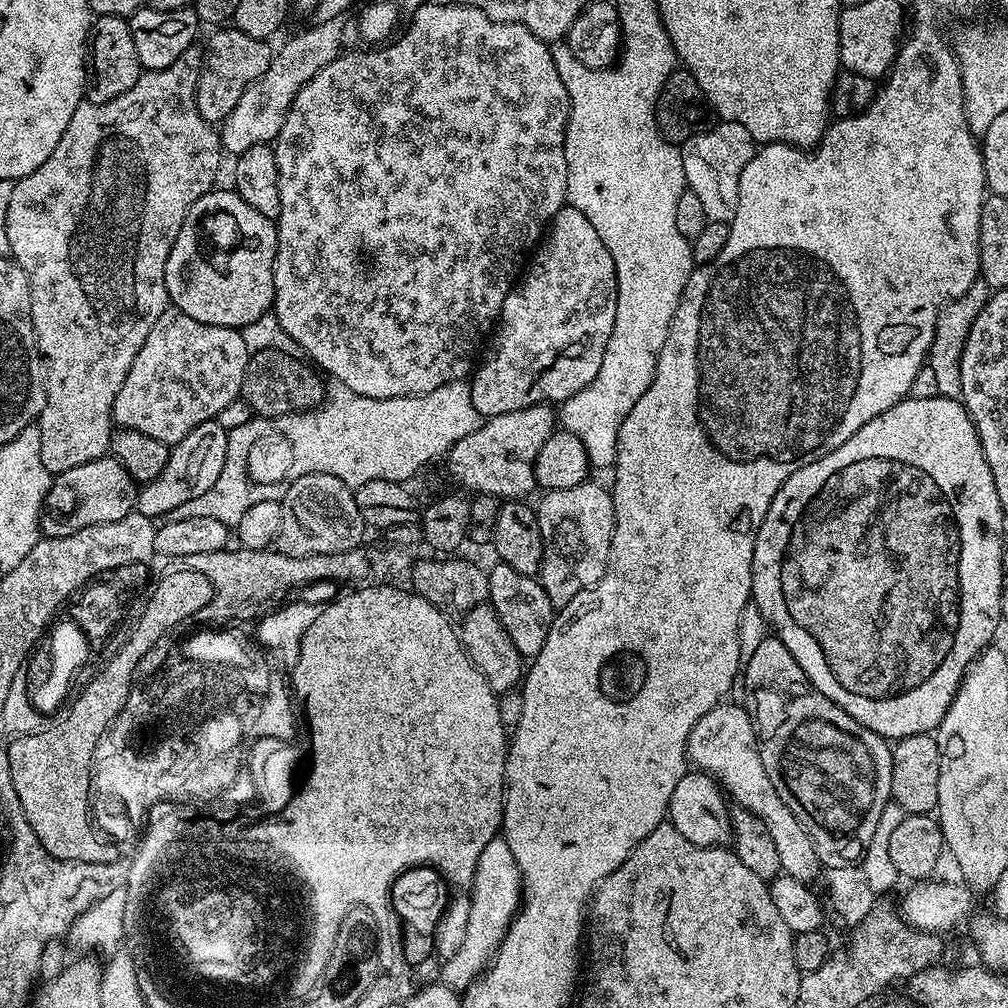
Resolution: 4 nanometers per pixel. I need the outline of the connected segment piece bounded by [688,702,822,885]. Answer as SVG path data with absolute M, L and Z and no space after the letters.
M721 702L706 714L702 714L702 718L694 726L694 730L690 730L688 759L699 771L707 772L713 780L720 784L735 805L750 810L750 814L758 814L758 818L762 818L762 822L766 822L770 834L774 837L774 846L778 849L783 875L792 876L807 885L811 885L812 880L818 879L819 876L821 879L822 865L806 826L802 826L802 822L798 822L798 818L794 818L794 810L790 810L790 806L786 806L786 802L782 802L782 798L778 798L778 790L774 790L774 782L770 782L770 774L766 774L766 766L762 766L760 743L756 741L756 728L752 725L752 717L747 707L735 702Z

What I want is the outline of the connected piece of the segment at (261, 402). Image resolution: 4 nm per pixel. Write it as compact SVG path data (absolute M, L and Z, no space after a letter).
M277 348L262 350L253 352L248 357L240 396L260 418L289 416L291 412L309 412L311 408L317 408L324 401L326 384L320 379L321 373L299 355L291 356Z

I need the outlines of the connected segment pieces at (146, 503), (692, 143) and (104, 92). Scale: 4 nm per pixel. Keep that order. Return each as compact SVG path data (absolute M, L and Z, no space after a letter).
M217 420L202 422L182 442L171 445L166 462L166 470L158 474L150 483L143 485L136 494L135 511L153 518L167 517L178 506L206 494L214 482L218 482L218 474L222 474L222 466L226 466L226 442L228 429L223 428Z
M720 120L716 122L713 128L707 128L697 130L691 138L679 145L682 154L684 183L690 191L698 194L698 199L702 201L709 221L728 224L738 210L738 198L740 197L738 194L738 178L742 178L742 170L746 170L746 162L750 162L750 158L754 158L758 145L753 140L750 130L746 130L746 126L742 126L733 120Z
M96 16L88 30L88 46L84 58L84 100L89 104L110 102L138 82L142 69L138 50L130 35L130 26L122 16Z

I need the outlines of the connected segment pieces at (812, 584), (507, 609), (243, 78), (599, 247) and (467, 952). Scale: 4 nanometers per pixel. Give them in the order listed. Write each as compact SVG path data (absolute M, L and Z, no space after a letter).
M939 394L916 396L898 401L890 410L878 414L862 426L842 446L830 450L822 458L794 470L774 494L770 510L756 535L752 559L752 600L763 614L769 629L794 654L794 662L810 678L812 685L830 702L842 706L850 718L862 722L874 734L895 742L923 732L931 733L940 727L942 718L956 697L956 691L977 656L993 643L1000 624L1000 603L1004 600L1006 577L1002 574L1004 520L1002 502L990 474L990 462L982 450L974 422L959 399L951 400Z
M493 563L488 573L488 598L494 614L498 614L498 622L502 622L502 630L510 634L510 642L514 642L514 650L522 658L531 658L539 654L542 646L546 646L546 634L550 634L554 609L550 598L546 598L546 590L542 590L536 576L518 574L514 566Z
M220 26L213 32L216 33L209 38L208 45L203 45L202 48L204 63L200 66L200 77L196 87L196 105L198 114L202 114L202 118L206 118L208 124L216 126L228 117L230 110L234 110L234 106L238 106L238 98L242 98L246 86L250 86L250 82L254 82L258 78L262 78L262 74L266 74L266 66L270 66L274 48L268 40L250 38L250 34L246 34L235 26Z
M571 206L560 208L538 250L531 253L518 283L506 302L502 302L500 319L487 345L488 353L471 373L474 410L478 410L481 418L487 418L510 410L526 410L535 404L559 406L578 394L578 390L586 390L602 367L606 342L610 342L610 330L614 330L615 309L616 263L610 258L606 242L602 242L598 230L590 226L590 218L582 210Z
M502 838L486 842L486 850L482 850L482 858L478 858L478 866L472 879L472 905L470 922L466 922L466 938L458 949L458 954L441 963L439 979L442 983L453 990L463 990L473 984L481 972L489 967L509 926L515 920L521 903L520 867L518 862L514 862L514 854L510 854L510 846Z

